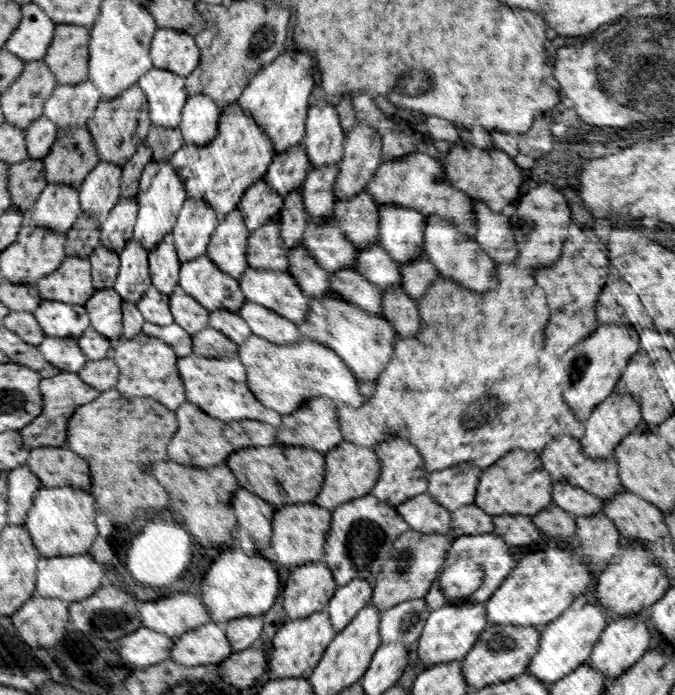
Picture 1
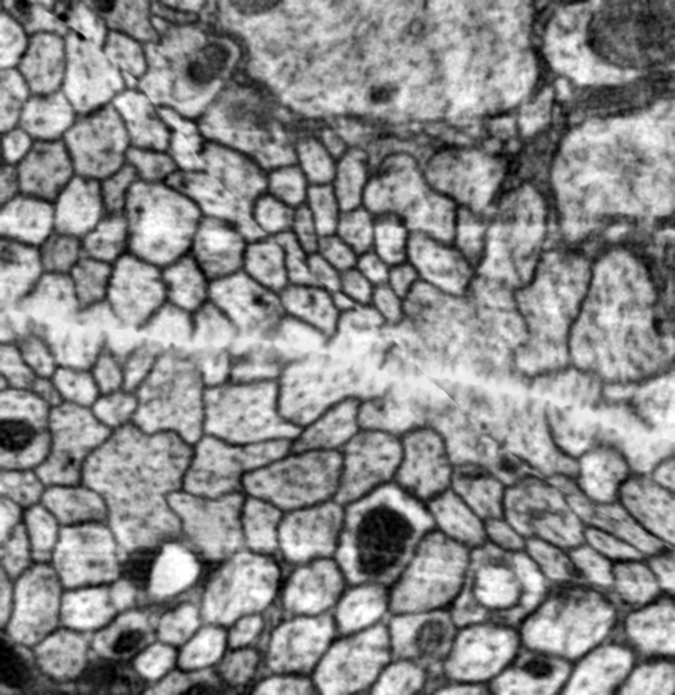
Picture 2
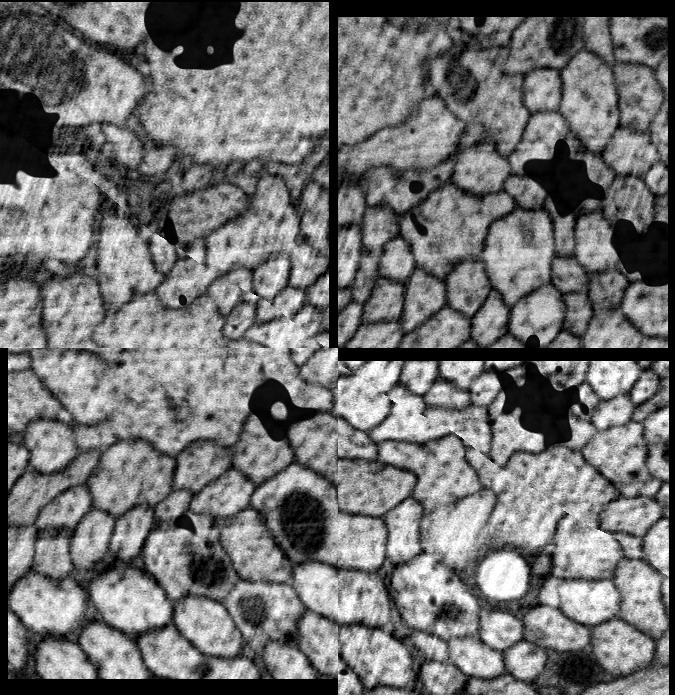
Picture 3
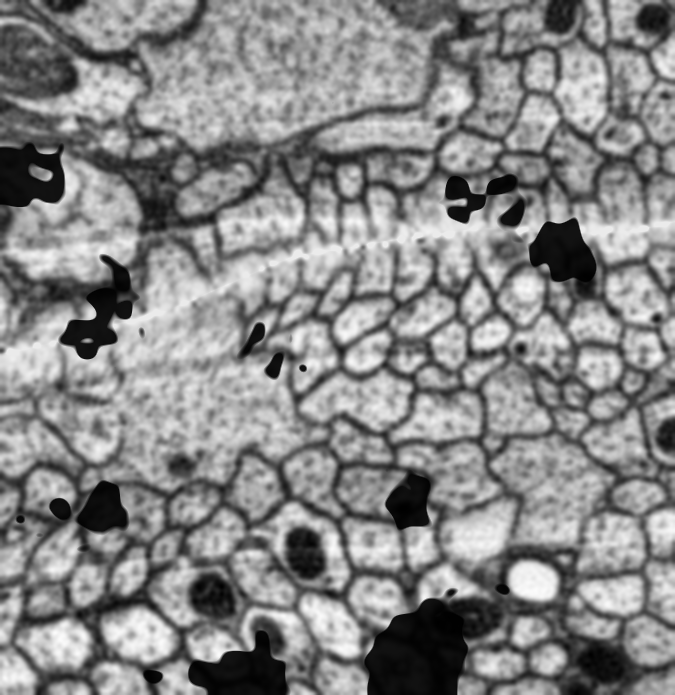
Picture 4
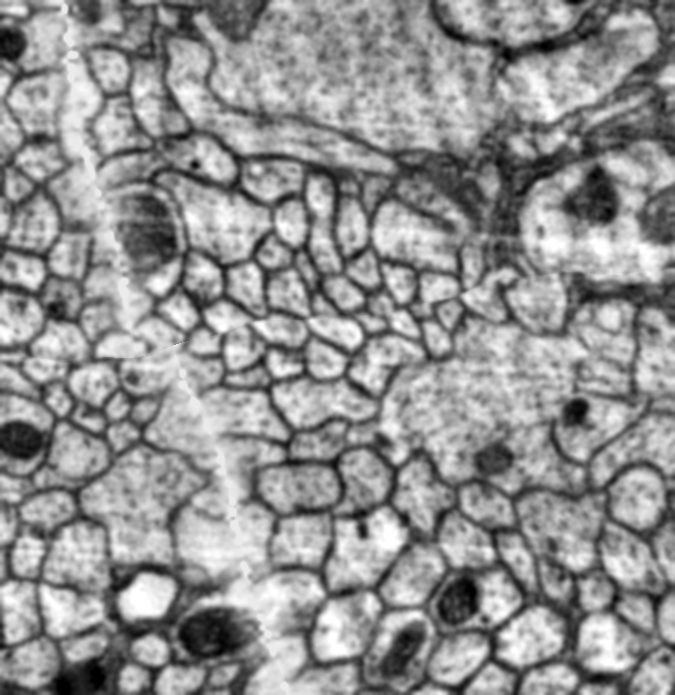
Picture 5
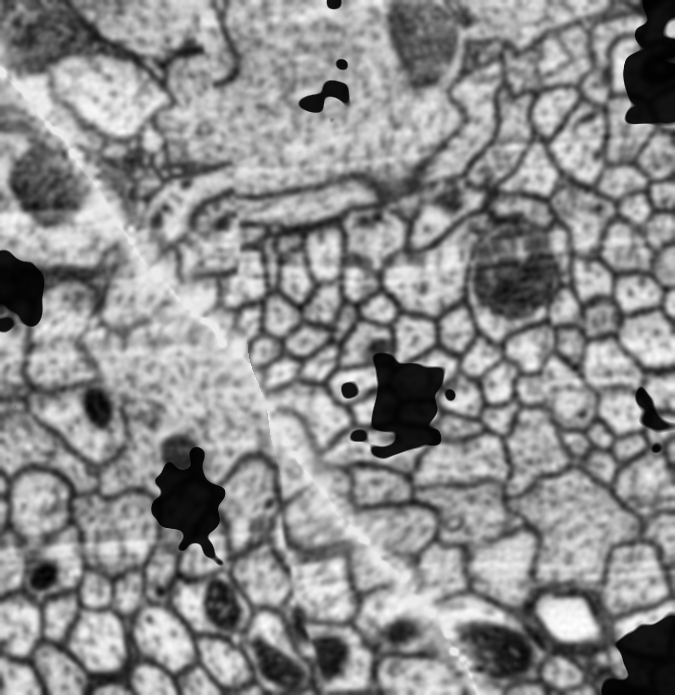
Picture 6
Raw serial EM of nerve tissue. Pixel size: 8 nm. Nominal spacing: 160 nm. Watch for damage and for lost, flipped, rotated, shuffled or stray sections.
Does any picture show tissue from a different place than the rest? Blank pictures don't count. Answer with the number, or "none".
none

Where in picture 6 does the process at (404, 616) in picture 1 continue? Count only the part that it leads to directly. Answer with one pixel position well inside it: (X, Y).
(273, 665)

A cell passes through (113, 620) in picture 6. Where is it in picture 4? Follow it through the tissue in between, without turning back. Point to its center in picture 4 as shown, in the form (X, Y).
(63, 645)

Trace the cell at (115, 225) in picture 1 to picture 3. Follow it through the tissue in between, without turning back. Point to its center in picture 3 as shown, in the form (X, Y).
(566, 275)

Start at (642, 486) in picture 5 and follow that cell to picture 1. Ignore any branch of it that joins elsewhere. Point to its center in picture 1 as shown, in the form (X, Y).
(614, 419)

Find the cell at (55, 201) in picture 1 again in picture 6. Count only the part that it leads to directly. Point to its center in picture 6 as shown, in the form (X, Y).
(632, 292)

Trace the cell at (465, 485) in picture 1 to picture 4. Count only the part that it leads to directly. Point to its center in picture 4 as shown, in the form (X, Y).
(190, 508)

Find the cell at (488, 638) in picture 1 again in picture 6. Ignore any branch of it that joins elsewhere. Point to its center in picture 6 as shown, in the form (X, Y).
(197, 690)

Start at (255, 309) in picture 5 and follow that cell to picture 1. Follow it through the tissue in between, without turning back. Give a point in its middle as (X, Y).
(228, 243)

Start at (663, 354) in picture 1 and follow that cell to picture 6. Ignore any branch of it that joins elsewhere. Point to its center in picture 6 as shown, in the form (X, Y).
(18, 441)

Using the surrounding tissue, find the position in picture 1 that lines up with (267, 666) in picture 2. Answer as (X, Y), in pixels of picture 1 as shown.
(261, 679)

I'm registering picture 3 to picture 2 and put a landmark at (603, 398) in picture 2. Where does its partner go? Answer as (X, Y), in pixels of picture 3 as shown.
(26, 352)

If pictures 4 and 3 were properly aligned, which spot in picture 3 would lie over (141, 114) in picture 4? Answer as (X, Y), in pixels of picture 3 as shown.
(150, 126)

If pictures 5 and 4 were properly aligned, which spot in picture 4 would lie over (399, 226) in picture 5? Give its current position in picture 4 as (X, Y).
(273, 215)

